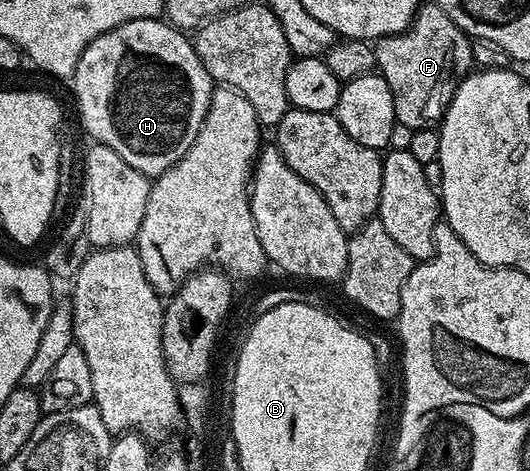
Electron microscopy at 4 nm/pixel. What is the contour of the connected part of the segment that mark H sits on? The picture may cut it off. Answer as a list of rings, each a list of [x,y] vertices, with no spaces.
[[[162,17],[128,21],[100,33],[100,37],[93,39],[84,53],[80,53],[73,83],[82,127],[94,138],[93,142],[120,153],[132,169],[147,177],[163,175],[192,149],[192,141],[196,141],[204,125],[216,86],[208,69],[204,69],[204,61],[200,61],[191,36]]]

